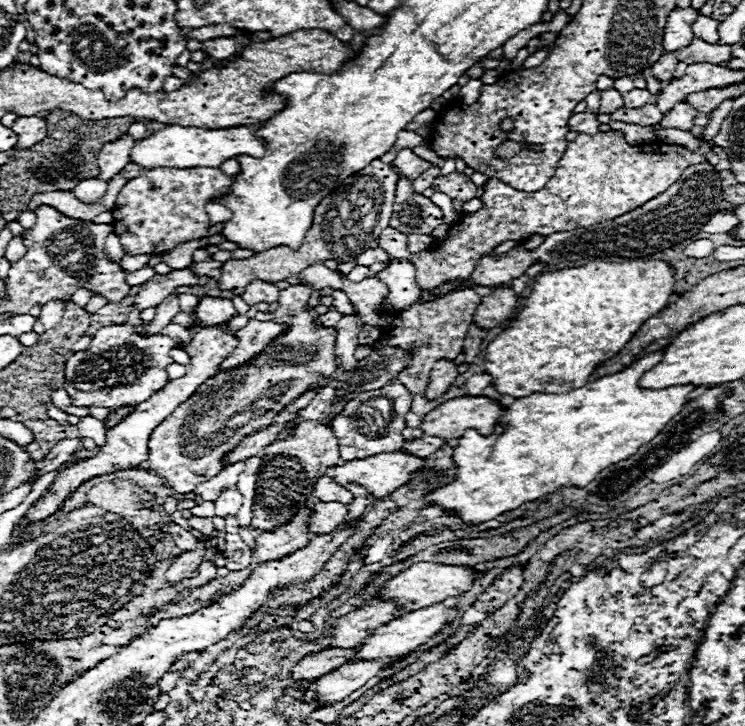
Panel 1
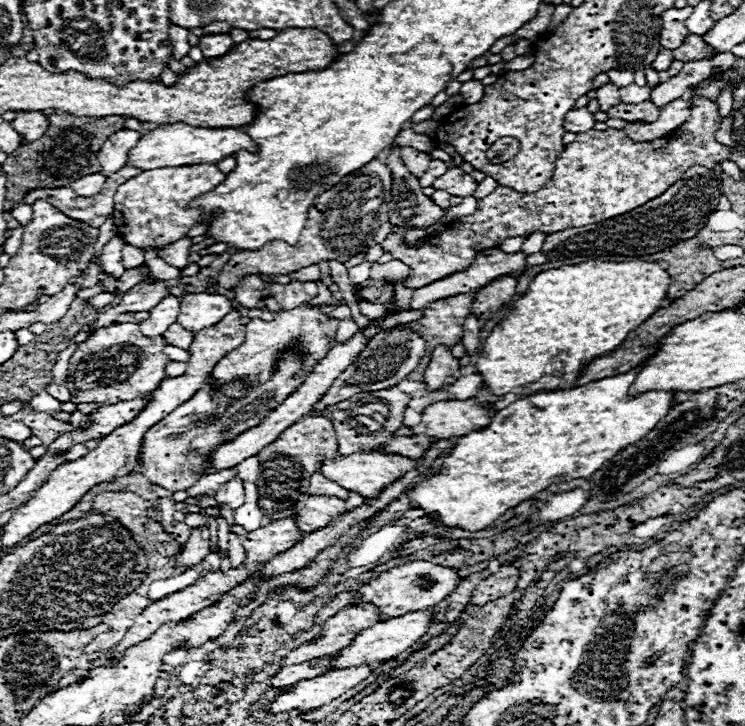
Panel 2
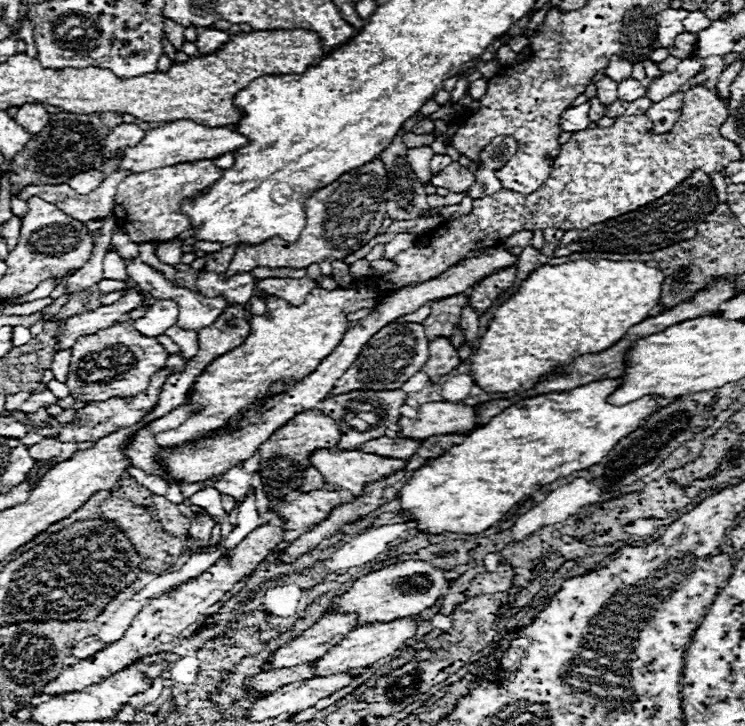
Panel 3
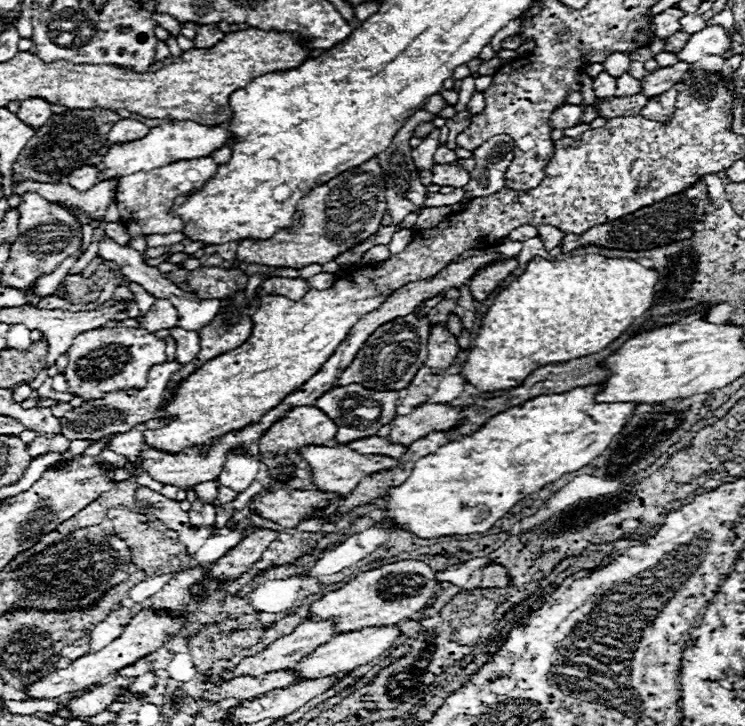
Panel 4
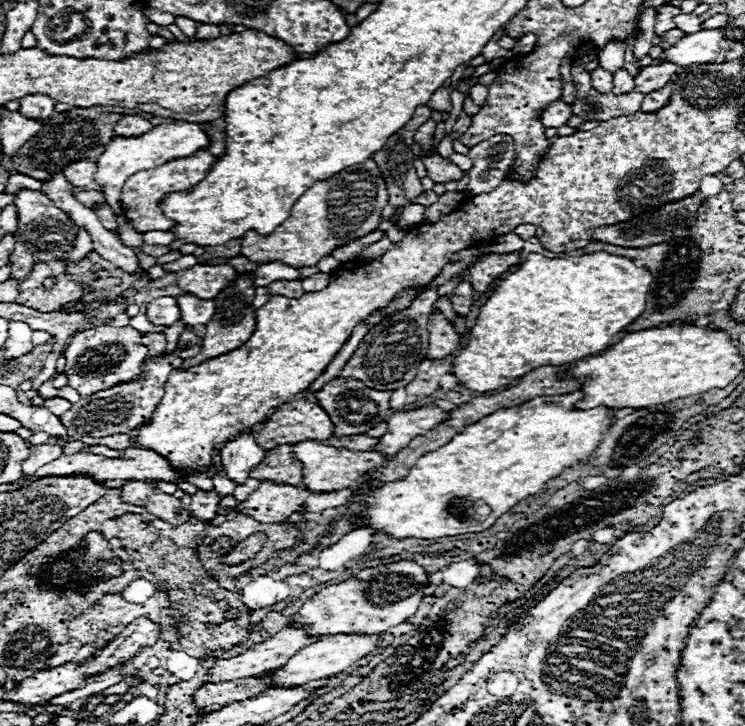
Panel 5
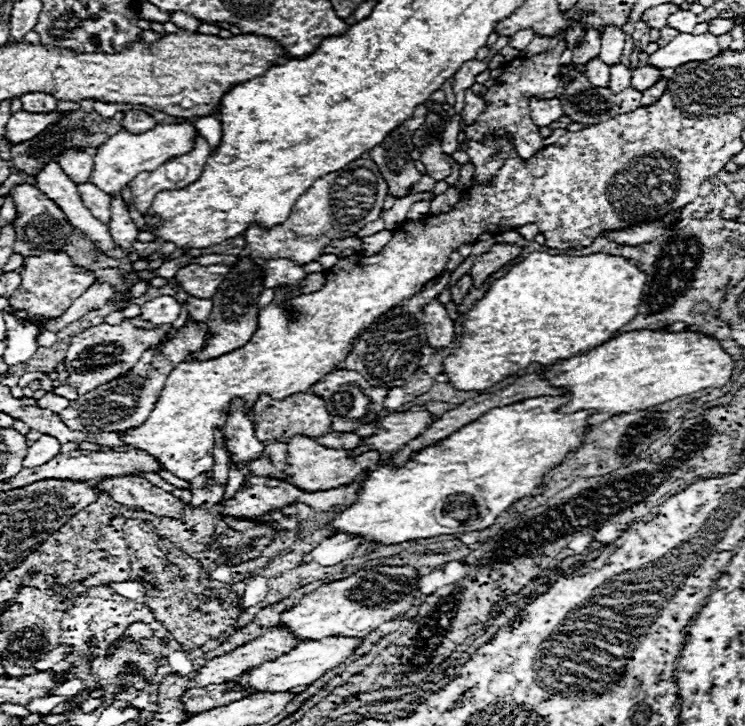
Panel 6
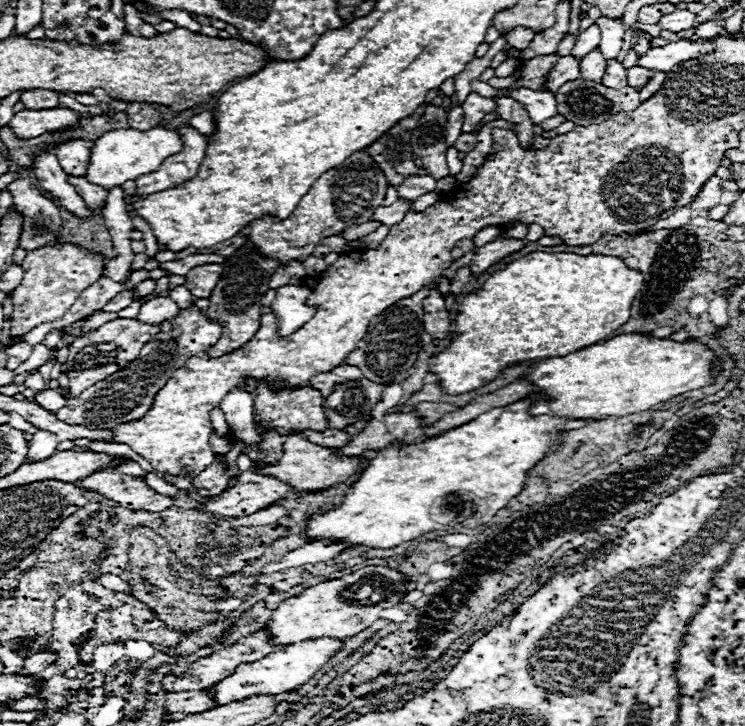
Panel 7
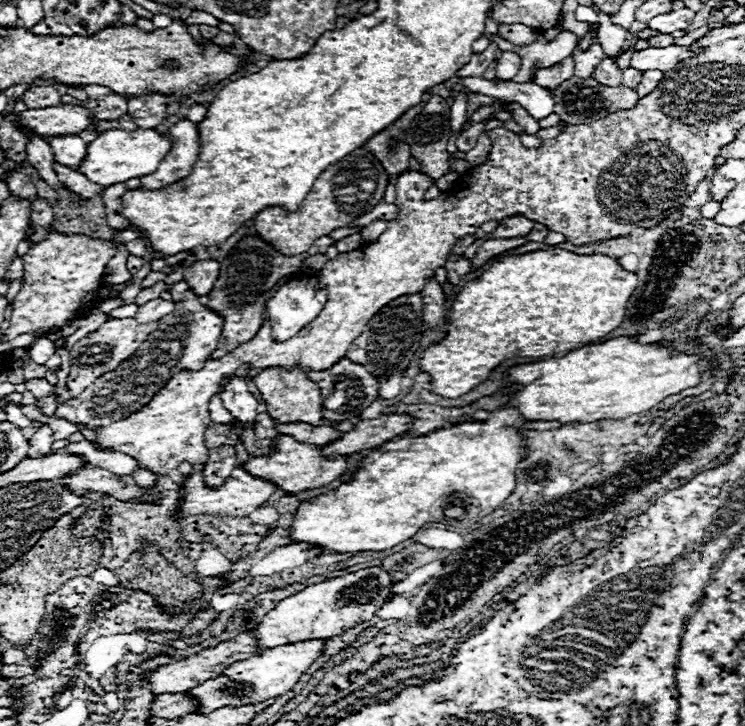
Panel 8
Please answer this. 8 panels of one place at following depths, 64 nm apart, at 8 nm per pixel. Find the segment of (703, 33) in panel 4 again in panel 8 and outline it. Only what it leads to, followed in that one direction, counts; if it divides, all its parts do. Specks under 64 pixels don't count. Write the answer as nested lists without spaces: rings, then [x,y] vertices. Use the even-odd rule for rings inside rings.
[[[670,44],[666,48],[646,48],[646,50],[636,50],[632,52],[630,66],[640,68],[642,72],[646,70],[668,70],[674,68],[680,60],[686,60],[688,56],[694,56],[696,52],[690,52],[684,46]]]

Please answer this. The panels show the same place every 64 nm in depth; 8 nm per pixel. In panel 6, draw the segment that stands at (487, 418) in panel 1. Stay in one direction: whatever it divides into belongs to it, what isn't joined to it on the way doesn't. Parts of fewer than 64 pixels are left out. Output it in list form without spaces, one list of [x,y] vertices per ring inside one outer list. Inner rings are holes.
[[[390,412],[382,418],[378,418],[378,430],[372,436],[362,438],[360,446],[354,448],[354,452],[368,452],[376,450],[380,454],[392,454],[398,452],[402,446],[406,446],[412,438],[420,436],[436,418],[428,412]]]

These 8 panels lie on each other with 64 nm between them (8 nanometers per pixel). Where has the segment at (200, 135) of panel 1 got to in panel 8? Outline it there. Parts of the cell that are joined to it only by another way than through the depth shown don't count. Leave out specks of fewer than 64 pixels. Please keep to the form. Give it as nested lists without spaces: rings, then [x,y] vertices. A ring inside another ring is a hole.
[[[106,130],[96,140],[88,144],[86,156],[80,162],[80,172],[100,186],[110,186],[116,182],[126,182],[130,178],[140,178],[156,172],[160,160],[168,154],[170,142],[156,130]]]

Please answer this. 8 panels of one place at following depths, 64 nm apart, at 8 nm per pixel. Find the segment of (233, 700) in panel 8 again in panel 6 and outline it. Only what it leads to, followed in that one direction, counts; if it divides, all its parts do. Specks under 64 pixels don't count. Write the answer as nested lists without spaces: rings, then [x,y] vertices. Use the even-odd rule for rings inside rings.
[[[328,636],[322,640],[304,640],[296,648],[292,648],[292,652],[276,660],[268,660],[260,664],[258,668],[244,672],[242,676],[236,678],[236,682],[240,688],[256,688],[256,692],[288,692],[296,686],[306,686],[318,680],[320,676],[326,674],[326,670],[342,664],[354,652],[358,644],[360,644],[358,638],[348,638],[348,636]]]

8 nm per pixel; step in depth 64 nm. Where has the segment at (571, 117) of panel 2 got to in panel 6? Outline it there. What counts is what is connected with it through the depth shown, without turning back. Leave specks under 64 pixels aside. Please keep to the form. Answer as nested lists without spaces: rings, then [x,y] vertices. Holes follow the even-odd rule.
[[[530,98],[528,102],[532,104],[532,120],[536,120],[536,126],[548,126],[550,122],[564,116],[560,100],[536,100],[536,98]]]

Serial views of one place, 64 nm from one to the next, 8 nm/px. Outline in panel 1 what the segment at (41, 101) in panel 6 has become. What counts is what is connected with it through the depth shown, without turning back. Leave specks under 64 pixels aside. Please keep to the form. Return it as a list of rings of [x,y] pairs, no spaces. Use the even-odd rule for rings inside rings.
[[[20,116],[12,124],[12,130],[18,134],[16,150],[26,150],[46,136],[46,120],[40,116]]]

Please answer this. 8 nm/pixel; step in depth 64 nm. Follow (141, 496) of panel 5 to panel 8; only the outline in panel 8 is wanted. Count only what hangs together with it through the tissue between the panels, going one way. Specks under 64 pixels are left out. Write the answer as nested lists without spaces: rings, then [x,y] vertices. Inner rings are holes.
[[[98,466],[82,468],[70,476],[60,478],[58,482],[64,488],[72,488],[72,492],[76,492],[76,494],[104,492],[104,494],[114,496],[124,502],[140,496],[140,488],[130,476],[118,476],[118,474],[112,474],[110,470],[104,470]]]

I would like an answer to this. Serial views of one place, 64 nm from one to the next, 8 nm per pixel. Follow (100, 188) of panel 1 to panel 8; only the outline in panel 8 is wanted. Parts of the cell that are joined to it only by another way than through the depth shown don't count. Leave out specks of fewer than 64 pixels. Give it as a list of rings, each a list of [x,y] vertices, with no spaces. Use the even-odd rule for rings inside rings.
[[[76,134],[52,136],[52,138],[48,138],[48,144],[54,152],[54,160],[68,166],[68,168],[74,168],[74,170],[78,168],[78,164],[86,156],[86,142]]]

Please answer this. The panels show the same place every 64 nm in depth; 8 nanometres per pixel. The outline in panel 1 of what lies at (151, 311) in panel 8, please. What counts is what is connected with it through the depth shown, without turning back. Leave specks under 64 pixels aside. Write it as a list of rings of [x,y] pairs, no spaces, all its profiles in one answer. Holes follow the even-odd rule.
[[[172,294],[172,296],[168,296],[162,304],[156,306],[156,316],[154,316],[154,320],[146,326],[144,334],[150,334],[150,336],[160,334],[160,332],[172,322],[172,318],[174,318],[178,312],[180,312],[180,304],[178,304],[178,298]]]

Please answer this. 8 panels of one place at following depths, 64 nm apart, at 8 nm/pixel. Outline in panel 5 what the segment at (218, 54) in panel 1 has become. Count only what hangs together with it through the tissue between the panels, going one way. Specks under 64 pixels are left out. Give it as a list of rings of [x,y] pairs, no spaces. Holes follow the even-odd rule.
[[[200,24],[196,30],[196,38],[218,38],[220,30],[216,24]]]

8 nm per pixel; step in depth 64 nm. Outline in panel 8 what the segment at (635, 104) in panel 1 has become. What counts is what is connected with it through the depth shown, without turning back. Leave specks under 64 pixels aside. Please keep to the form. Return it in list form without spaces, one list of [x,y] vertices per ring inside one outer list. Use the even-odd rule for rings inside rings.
[[[604,58],[596,66],[596,72],[592,74],[592,78],[598,80],[600,84],[622,84],[622,70],[616,68],[614,58]]]

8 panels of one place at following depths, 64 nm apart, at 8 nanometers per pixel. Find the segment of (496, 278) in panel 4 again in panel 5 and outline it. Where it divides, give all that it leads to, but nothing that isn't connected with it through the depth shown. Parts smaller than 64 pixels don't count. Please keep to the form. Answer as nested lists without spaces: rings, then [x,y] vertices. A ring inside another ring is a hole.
[[[510,252],[510,254],[486,254],[482,260],[474,264],[470,270],[470,284],[472,288],[482,294],[490,282],[494,282],[502,272],[506,272],[510,266],[520,262],[520,252]]]

